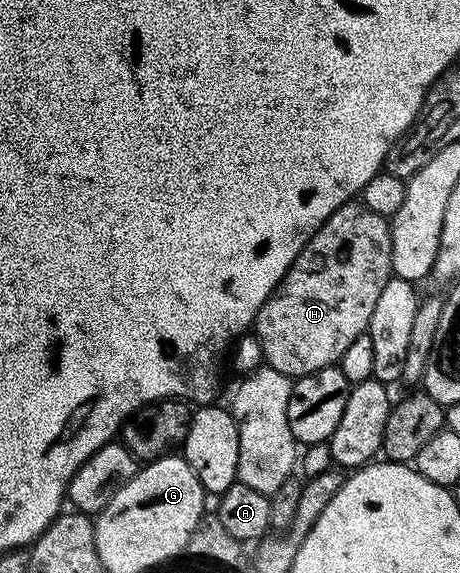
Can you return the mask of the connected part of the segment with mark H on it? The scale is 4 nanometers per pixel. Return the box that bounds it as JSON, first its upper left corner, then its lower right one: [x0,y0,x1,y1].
[252,202,393,376]

